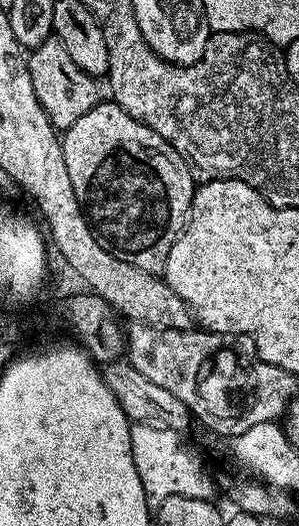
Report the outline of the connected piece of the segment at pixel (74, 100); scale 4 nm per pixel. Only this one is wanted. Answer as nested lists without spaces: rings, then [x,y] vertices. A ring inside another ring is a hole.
[[[55,36],[47,38],[42,44],[31,47],[27,55],[30,84],[34,84],[34,96],[38,96],[38,104],[46,112],[57,131],[63,132],[76,123],[90,108],[94,108],[98,101],[96,95],[97,79],[93,75],[82,72],[74,59],[66,53],[66,47]]]

